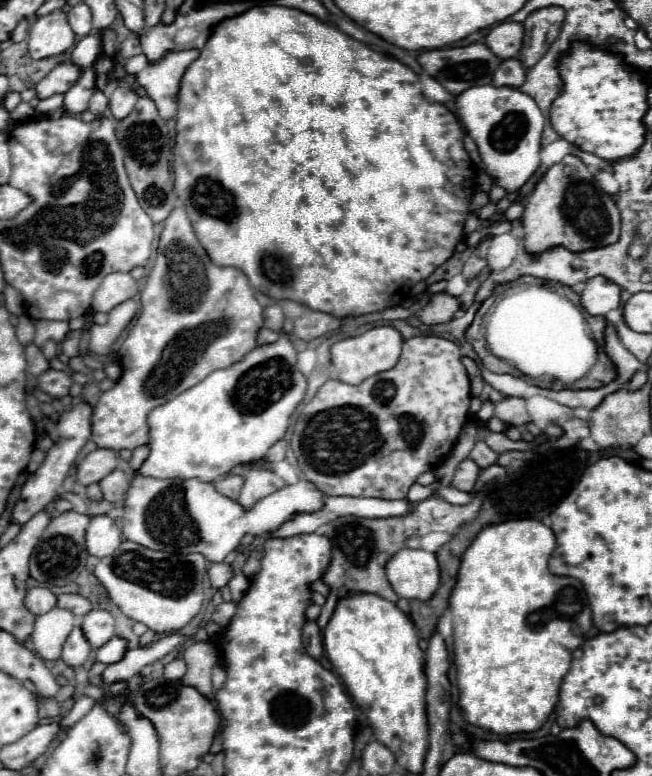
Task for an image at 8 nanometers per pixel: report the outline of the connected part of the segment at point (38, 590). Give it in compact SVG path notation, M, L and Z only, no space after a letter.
M35 587L35 589L29 589L27 591L27 597L25 597L25 607L33 613L33 615L43 615L47 611L51 611L57 603L57 597L45 589L45 587Z

